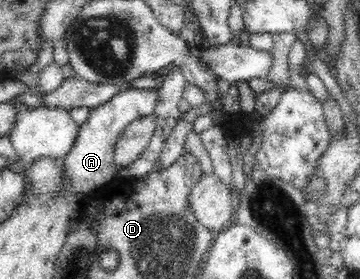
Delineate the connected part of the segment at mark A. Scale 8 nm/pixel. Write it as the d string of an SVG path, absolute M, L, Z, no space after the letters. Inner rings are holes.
M162 72L160 75L155 75L157 84L156 88L154 90L144 90L141 88L130 88L124 90L124 92L118 92L118 94L115 94L111 100L108 100L106 102L106 105L100 106L99 108L93 109L91 111L90 116L86 119L86 122L84 124L80 125L80 130L78 130L78 136L76 136L76 142L74 142L74 146L70 149L70 152L63 158L63 183L61 184L61 192L64 192L65 190L65 196L76 196L76 194L92 194L93 192L97 191L98 189L101 189L106 183L109 183L111 180L117 179L118 175L118 166L115 163L114 160L114 151L115 151L115 144L116 141L118 140L118 137L120 136L120 133L131 123L134 122L134 120L142 118L144 116L152 115L154 113L154 110L156 108L156 104L158 102L158 98L160 98L160 80L161 80L161 75L163 75L164 72Z

